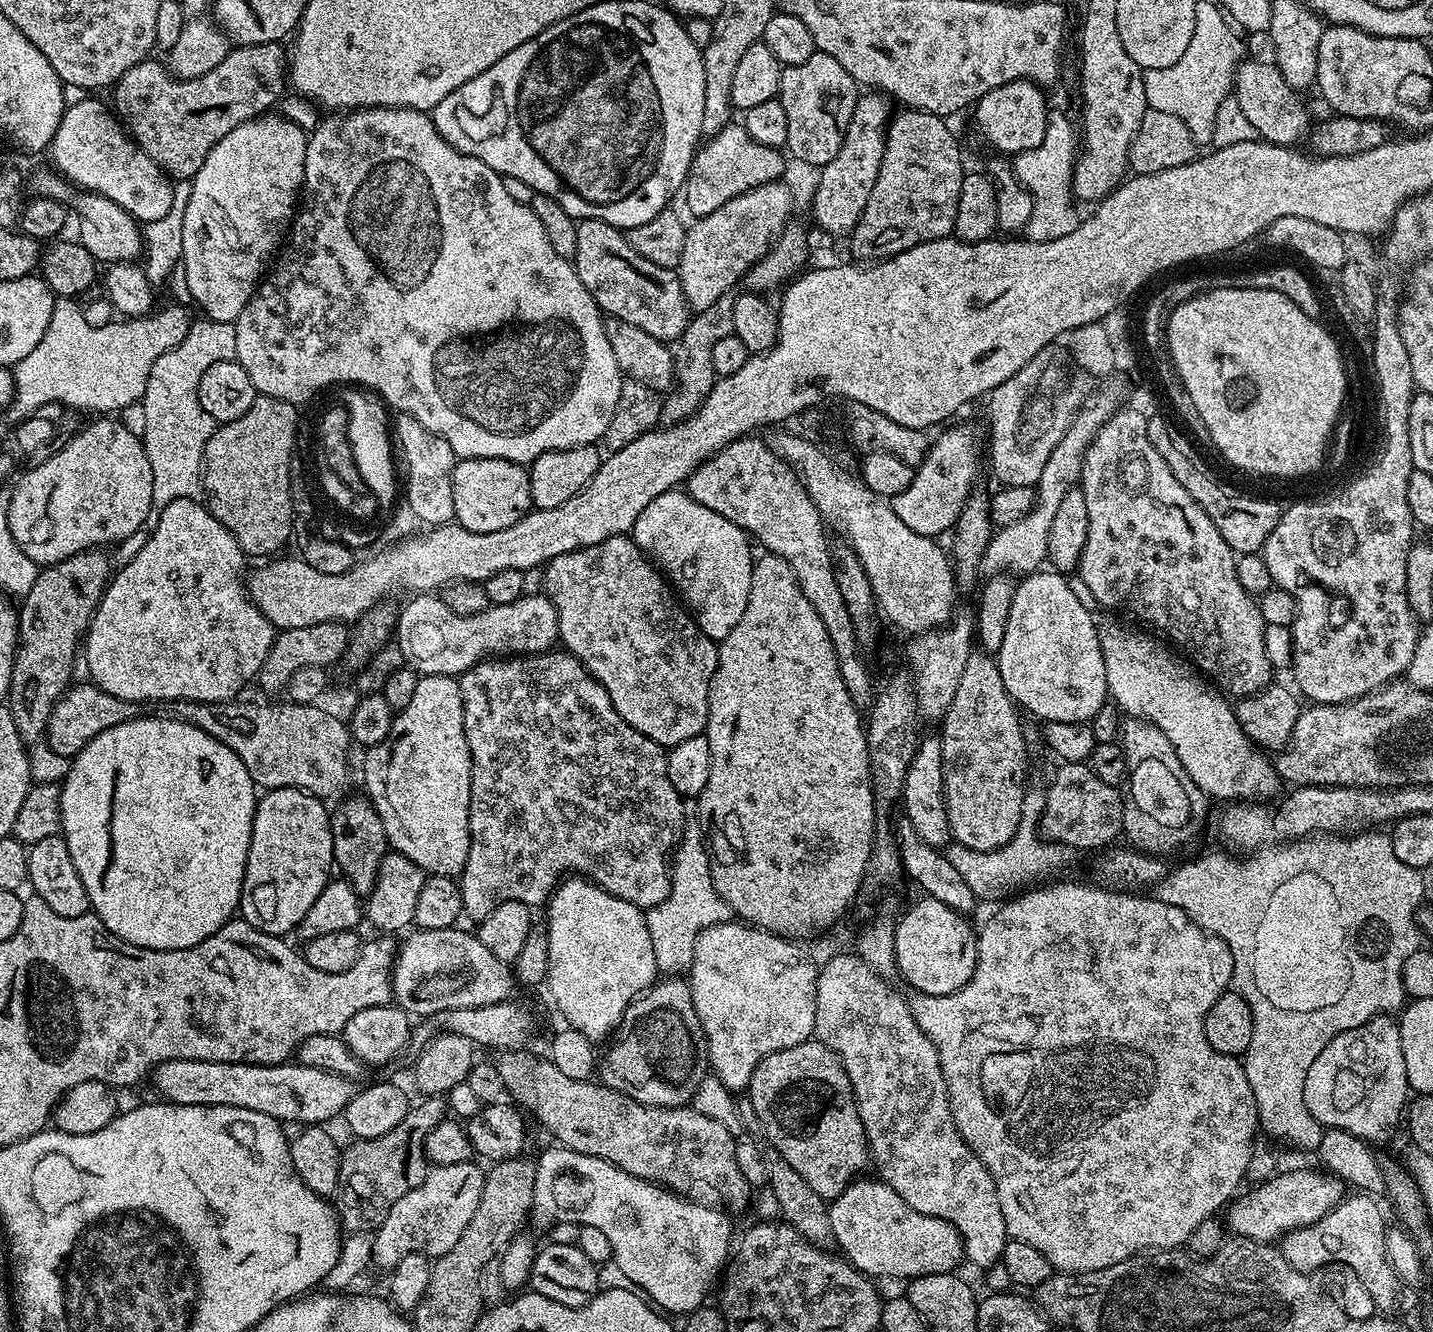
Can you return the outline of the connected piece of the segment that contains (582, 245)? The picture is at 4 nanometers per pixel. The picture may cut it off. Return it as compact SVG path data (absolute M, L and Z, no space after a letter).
M582 220L576 229L576 273L582 278L582 286L586 286L596 299L600 311L614 319L630 322L660 341L679 341L690 319L688 300L679 275L673 269L650 262L650 258L642 258L642 254L630 246L627 235L613 224Z

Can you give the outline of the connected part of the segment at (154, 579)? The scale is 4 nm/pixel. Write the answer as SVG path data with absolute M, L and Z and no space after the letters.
M178 498L170 502L160 512L158 522L151 525L152 533L148 541L125 562L115 569L114 575L108 581L108 587L104 589L104 597L100 599L100 605L92 615L92 622L88 625L86 639L82 644L82 660L88 663L88 672L91 683L97 684L106 694L114 694L114 698L129 700L131 704L143 705L144 700L189 700L190 702L202 702L203 704L226 704L235 701L241 695L240 692L248 683L255 681L260 674L260 667L266 662L266 654L270 654L270 646L276 641L277 629L258 610L258 606L248 595L246 587L246 571L244 572L244 560L246 553L238 546L234 534L222 526L218 518L208 509L207 503L190 498Z

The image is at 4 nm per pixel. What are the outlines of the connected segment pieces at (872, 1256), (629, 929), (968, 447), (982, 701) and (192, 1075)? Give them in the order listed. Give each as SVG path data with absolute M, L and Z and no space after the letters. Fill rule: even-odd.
M857 1178L838 1194L836 1199L828 1204L830 1230L832 1240L837 1244L848 1263L853 1264L858 1271L869 1278L876 1276L893 1276L901 1282L907 1281L913 1276L925 1276L926 1274L946 1274L956 1272L961 1260L965 1259L964 1243L958 1234L958 1230L950 1222L942 1218L934 1218L930 1214L922 1214L914 1210L904 1201L891 1186L879 1178L864 1180Z
M577 875L561 879L546 901L546 989L565 1020L563 1023L593 1042L607 1041L620 1027L620 1019L633 1000L658 979L646 915L636 906L633 901L618 898Z
M955 424L948 426L953 426L953 428L945 427L943 429L945 432L937 440L935 437L931 441L926 458L912 473L910 486L906 486L906 490L902 490L890 498L894 514L898 514L899 520L905 526L910 526L910 530L914 530L914 534L940 538L943 532L951 533L958 522L959 515L962 514L962 508L965 506L968 496L974 492L972 483L975 482L976 471L980 468L980 456L976 453L976 447L980 444L980 432L972 424Z
M974 648L966 658L962 679L954 693L954 702L946 710L938 735L942 746L942 774L944 801L951 839L970 850L998 850L1014 838L1020 820L1024 817L1024 771L1028 768L1028 744L1020 726L1017 705L1002 686L1002 674L995 659L981 648Z
M171 1060L152 1069L150 1080L170 1104L186 1106L238 1106L258 1110L270 1118L295 1126L324 1126L343 1113L358 1091L355 1079L339 1076L299 1062L235 1064ZM288 1123L288 1124L287 1124Z

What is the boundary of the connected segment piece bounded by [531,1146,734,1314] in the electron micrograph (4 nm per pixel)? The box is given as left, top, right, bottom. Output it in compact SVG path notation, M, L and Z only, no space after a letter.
M563 1146L551 1147L534 1160L536 1173L531 1215L537 1216L544 1224L576 1224L595 1226L597 1230L602 1230L602 1234L606 1234L610 1241L612 1260L617 1270L629 1280L625 1280L629 1285L639 1289L657 1309L665 1313L672 1312L668 1314L687 1314L701 1307L707 1301L704 1299L708 1291L717 1287L730 1259L734 1236L732 1240L729 1213L719 1207L707 1208L707 1203L685 1198L661 1188L659 1184L652 1184L634 1174L626 1174L626 1170L602 1158L590 1158L590 1154L578 1154Z

